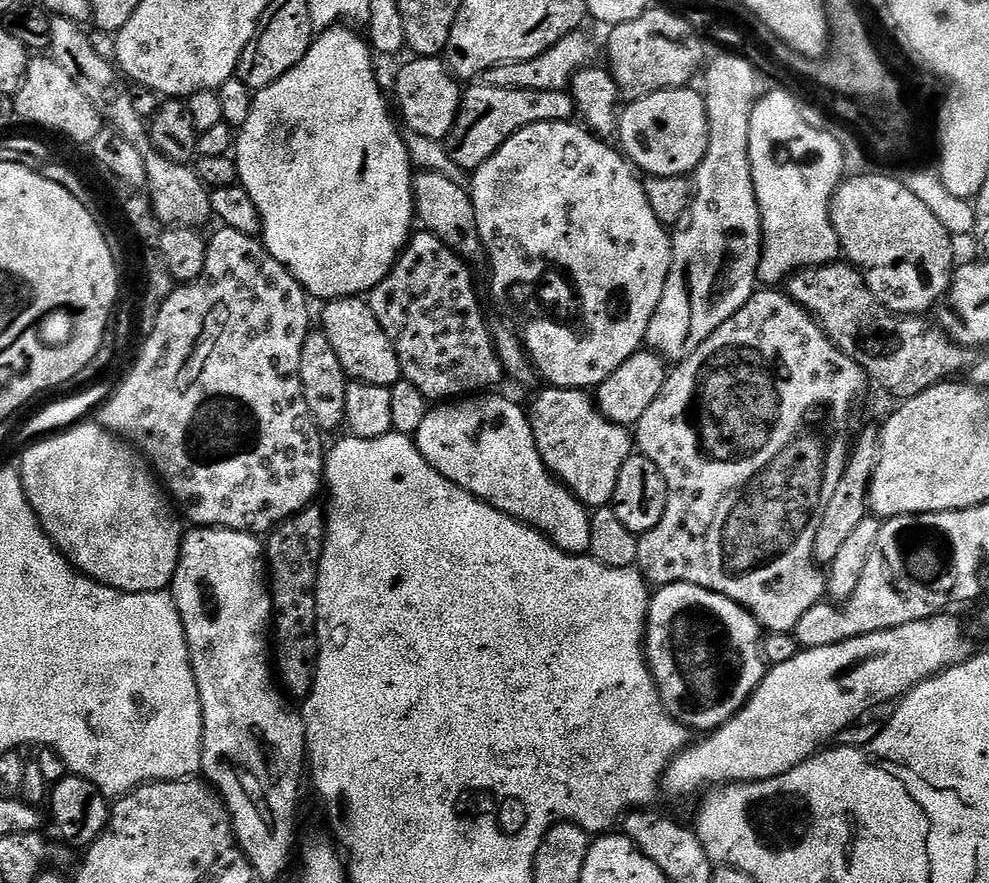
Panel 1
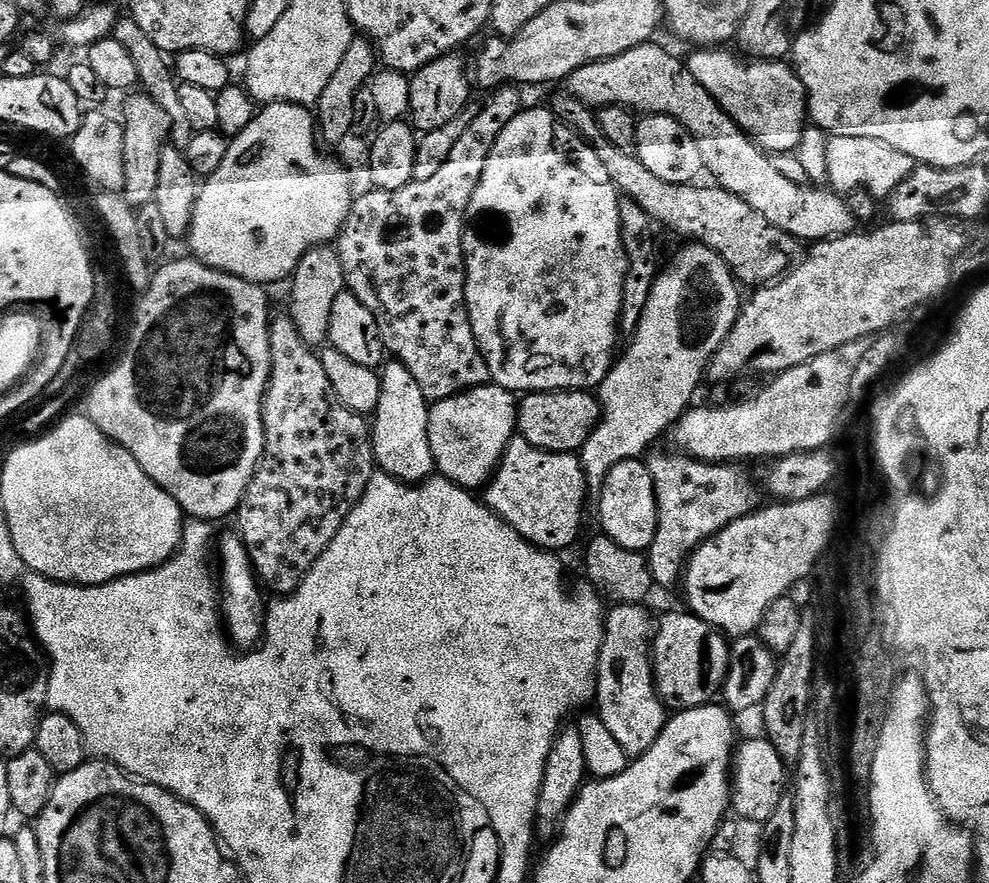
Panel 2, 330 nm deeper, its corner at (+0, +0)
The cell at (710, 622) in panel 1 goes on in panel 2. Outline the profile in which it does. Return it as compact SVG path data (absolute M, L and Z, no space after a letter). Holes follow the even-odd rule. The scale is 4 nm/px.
M618 604L607 609L596 671L595 711L630 758L646 754L646 750L654 746L658 734L662 734L666 723L666 709L660 703L652 677L650 624L648 628L646 609L639 604Z

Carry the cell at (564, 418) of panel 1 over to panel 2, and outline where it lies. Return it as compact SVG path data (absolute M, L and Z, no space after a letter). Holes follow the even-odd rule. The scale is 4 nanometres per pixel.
M516 434L508 444L508 449L504 451L499 468L483 489L482 499L491 512L501 516L536 548L559 553L560 548L568 548L575 542L576 535L584 524L584 503L590 499L590 493L579 455L570 452L543 452L540 448L530 446L526 438Z

